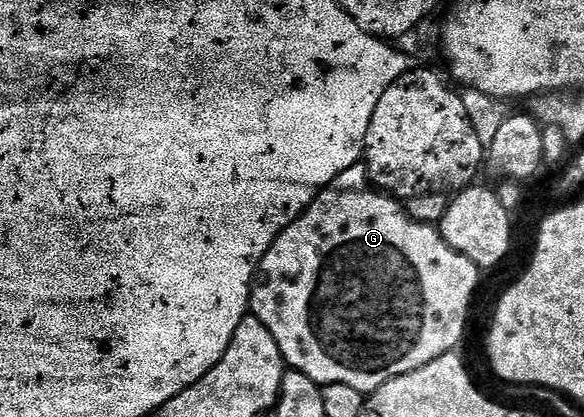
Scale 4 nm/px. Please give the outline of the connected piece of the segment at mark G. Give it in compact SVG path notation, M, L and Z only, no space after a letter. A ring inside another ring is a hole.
M359 164L340 172L332 184L328 184L312 200L312 204L300 215L264 252L264 256L258 265L258 271L254 274L254 285L250 287L250 308L249 313L259 318L272 332L272 340L282 353L282 361L291 370L304 372L313 382L319 386L331 386L332 384L348 384L348 388L356 388L356 392L367 396L379 390L388 380L396 376L404 376L440 356L451 353L454 346L462 338L466 330L466 317L470 314L470 301L474 298L474 289L478 286L480 271L468 256L456 252L442 238L441 229L438 226L422 224L406 214L406 207L397 197L375 188L371 181L365 165Z

